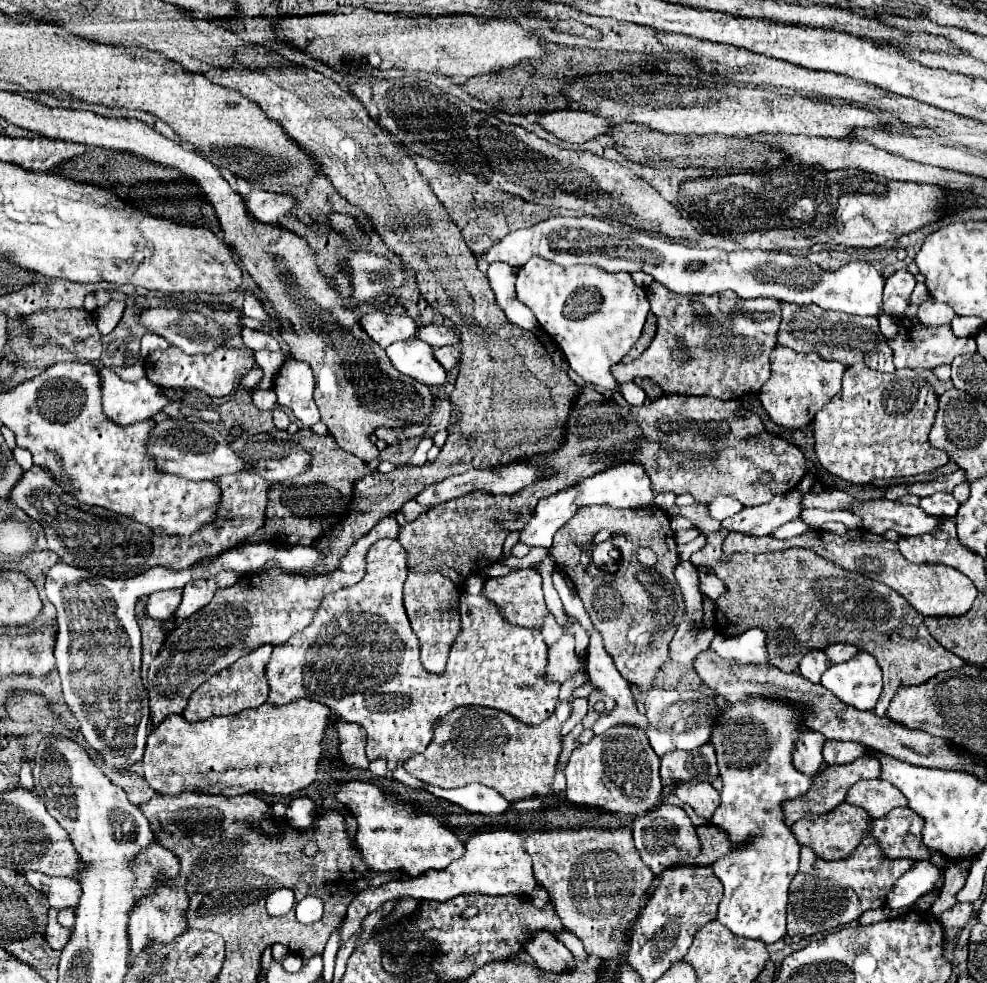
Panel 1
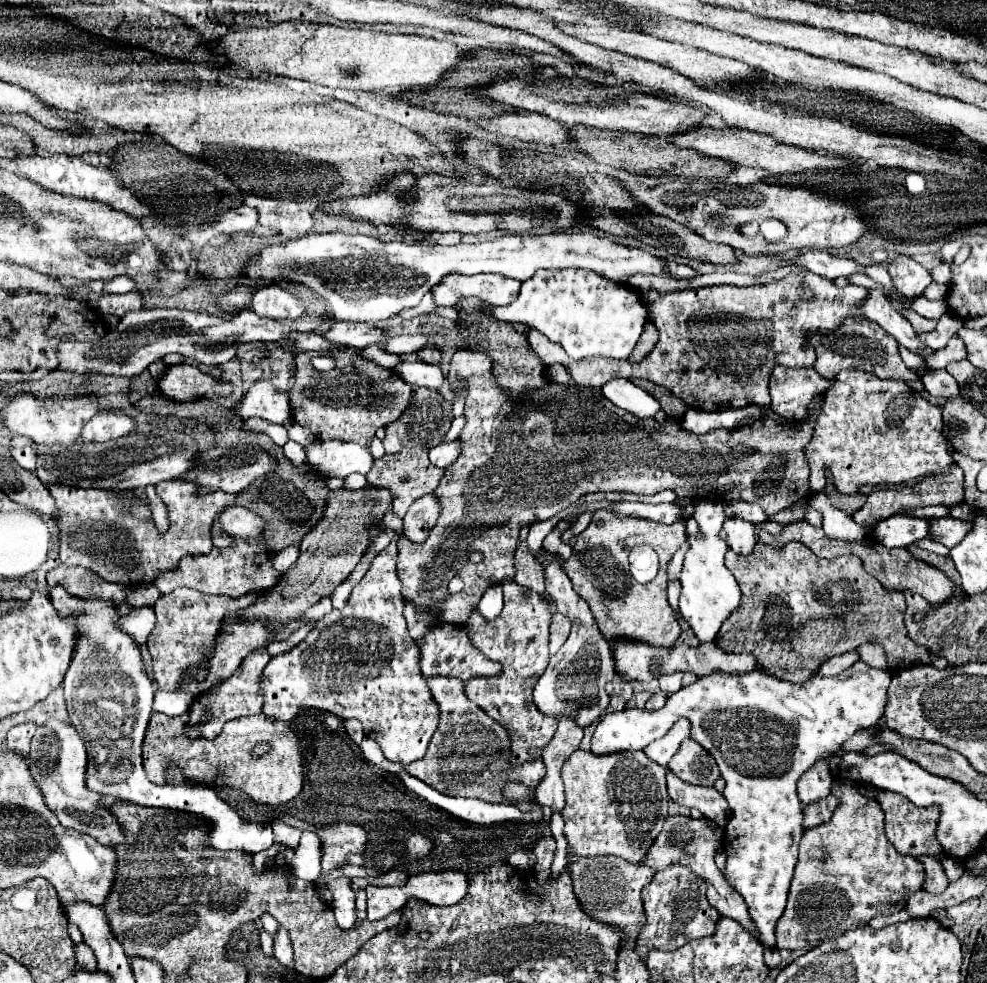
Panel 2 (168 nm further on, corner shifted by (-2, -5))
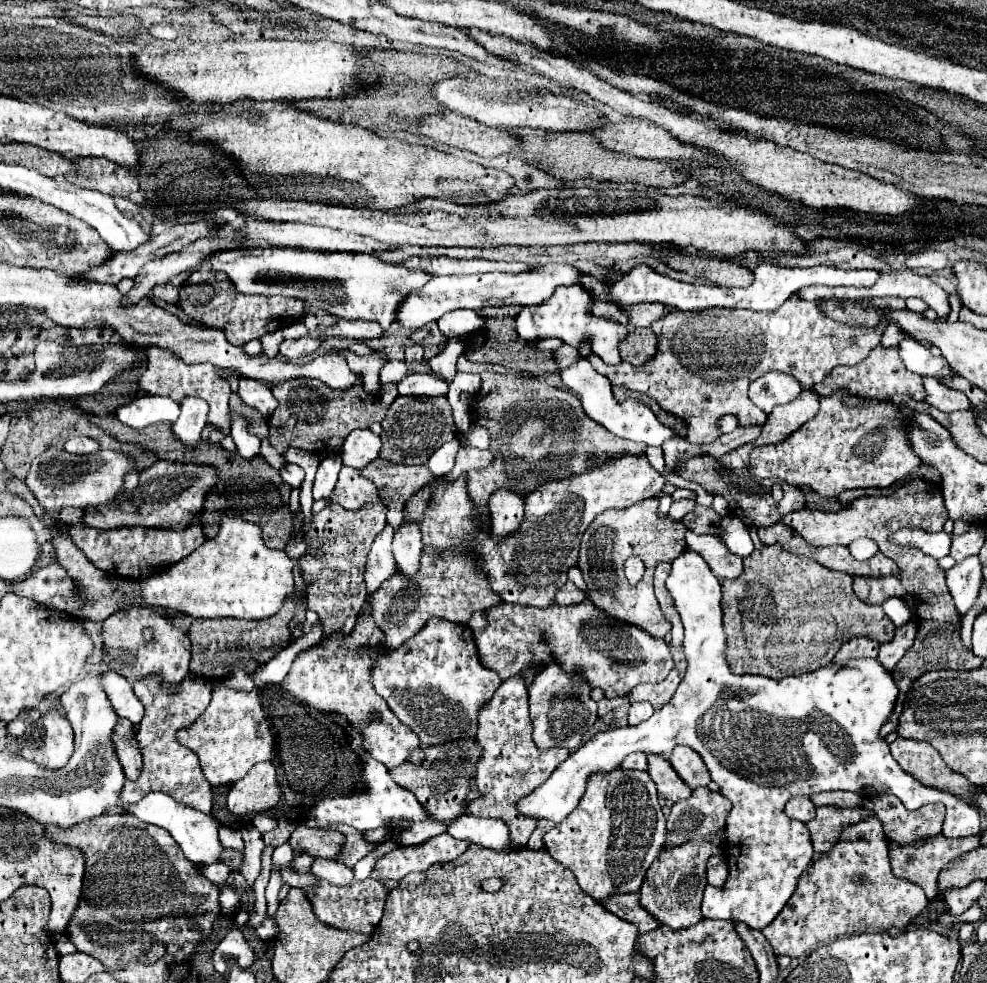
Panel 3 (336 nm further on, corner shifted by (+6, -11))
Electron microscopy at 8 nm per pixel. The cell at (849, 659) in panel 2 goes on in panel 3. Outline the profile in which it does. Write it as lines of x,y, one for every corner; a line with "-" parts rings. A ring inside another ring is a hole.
852,637
842,645
842,649
834,657
834,661
844,663
846,659
852,659
852,657
878,657
878,649
880,649
880,643
874,639

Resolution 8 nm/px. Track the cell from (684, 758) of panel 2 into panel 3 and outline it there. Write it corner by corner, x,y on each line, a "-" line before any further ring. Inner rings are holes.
676,747
670,753
668,761
672,763
676,773
684,779
684,783
690,789
696,789
696,787
702,787
702,785
710,783
710,773
708,773
702,757
694,749
690,749
690,747

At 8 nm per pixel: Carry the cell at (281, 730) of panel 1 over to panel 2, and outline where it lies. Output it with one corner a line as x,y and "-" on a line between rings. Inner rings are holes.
152,713
150,717
150,725
146,731
146,741
144,741
144,769
146,775
152,783
156,785
166,785
166,777
168,777
168,769
170,765
176,765
188,781
198,783
202,787
232,787
232,789
240,789
246,795
250,795
254,801
258,803
266,803
266,805
280,805
286,803
290,799
294,799
304,785
304,757
302,757
302,749
300,749
300,739
296,735
296,731
292,729
292,723
284,723
284,721
274,721
272,717
260,713
254,717
238,717
234,721
228,721
222,729
222,733
214,739
204,739
204,737
196,737
190,739
188,735
184,735
184,723
186,723
186,715
180,717
166,717
162,713
-
258,741
264,741
266,745
270,745
270,751
264,757
254,757
254,745
258,745

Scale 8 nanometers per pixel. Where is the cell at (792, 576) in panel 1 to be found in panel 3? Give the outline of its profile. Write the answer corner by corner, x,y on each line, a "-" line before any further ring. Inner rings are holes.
774,545
762,551
754,551
744,559
744,573
734,581
722,583
722,613
724,633
728,637
726,661
730,671
736,675
750,673
774,679
802,675
830,663
842,643
850,637
866,635
878,643
888,643
894,637
894,623
886,619
882,607
870,607
854,595
850,575
826,569
814,559
798,557

